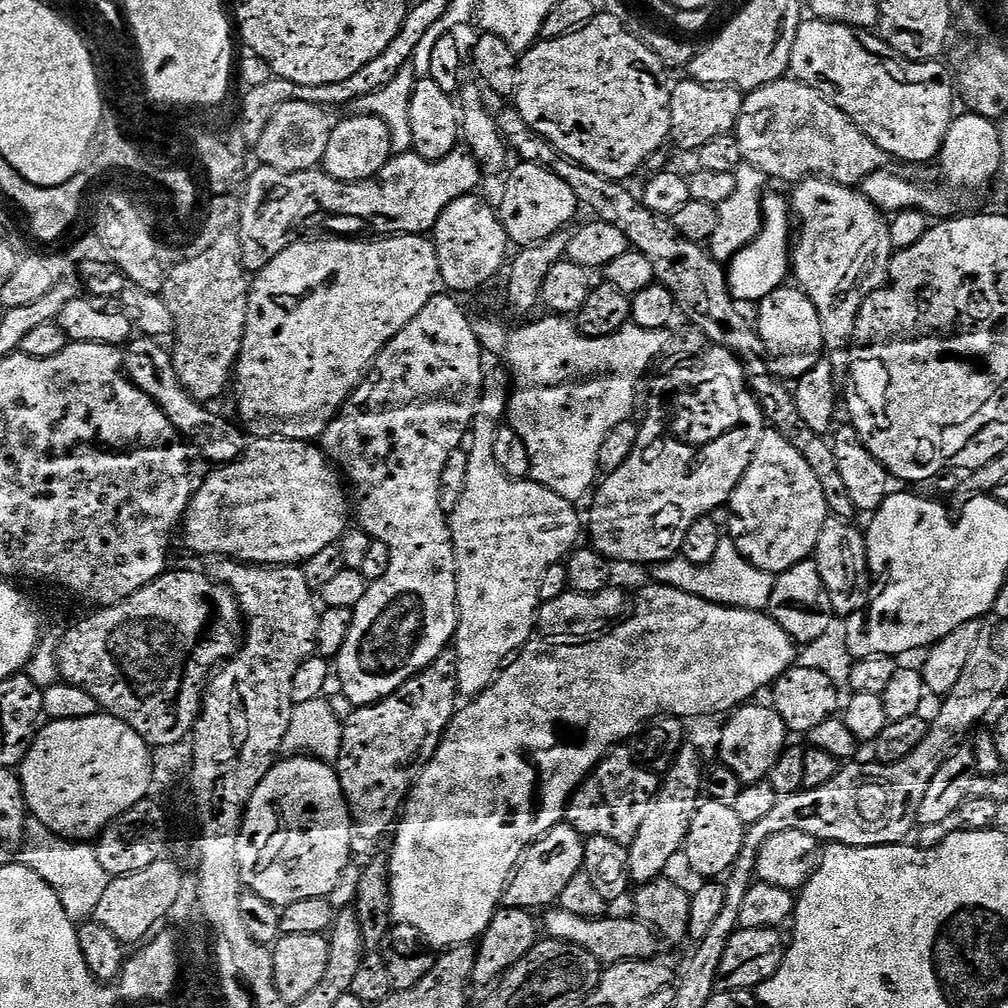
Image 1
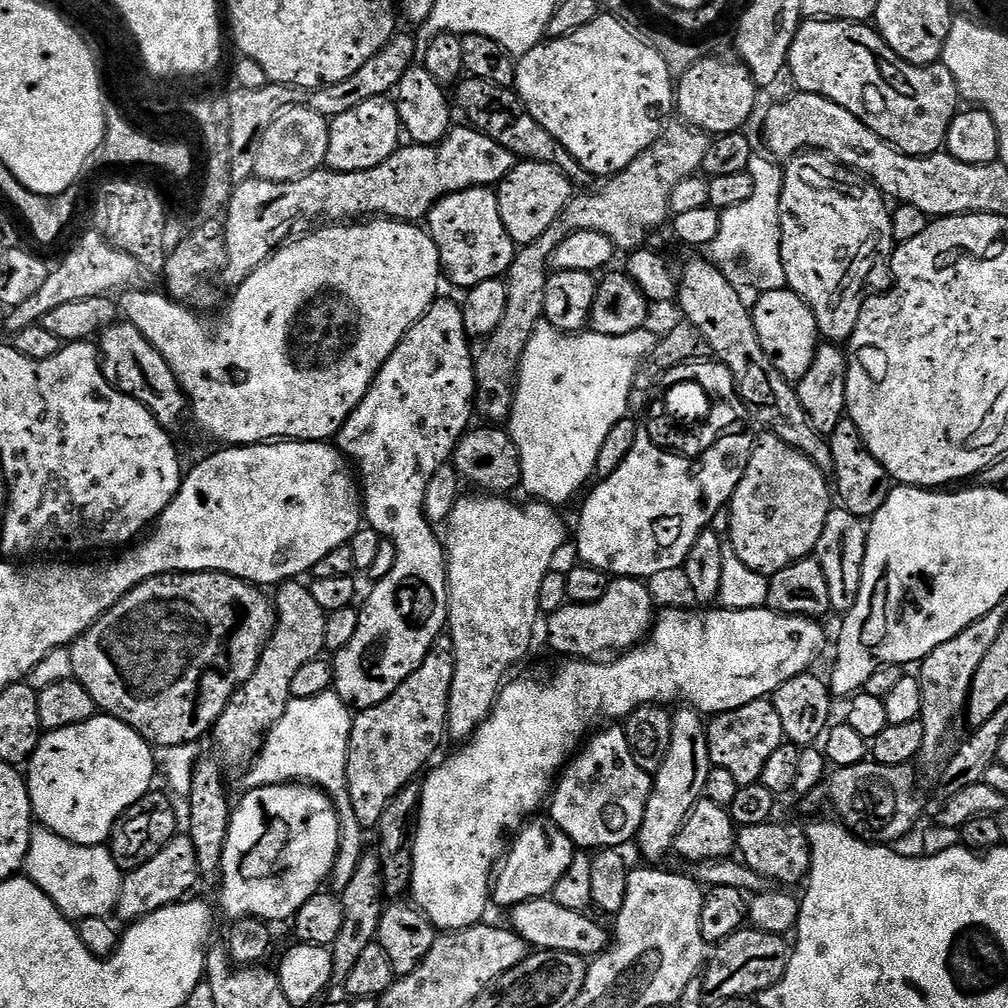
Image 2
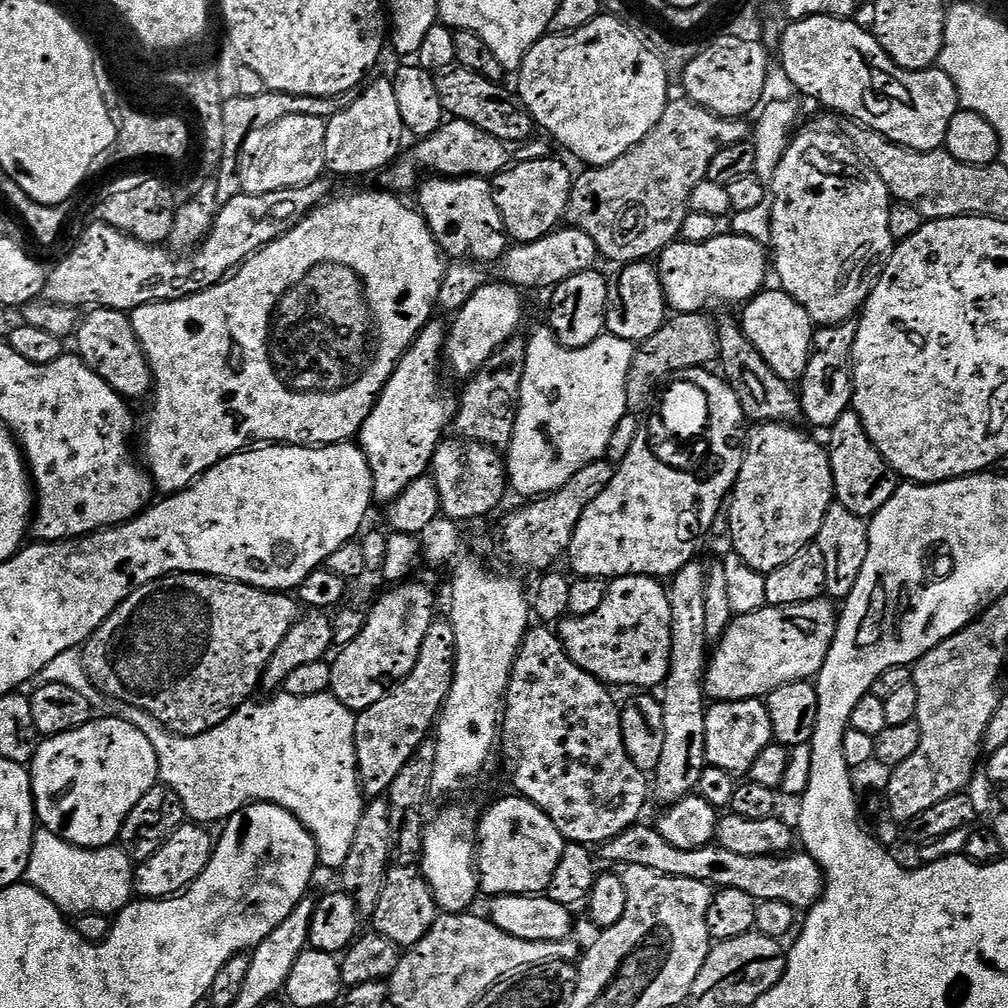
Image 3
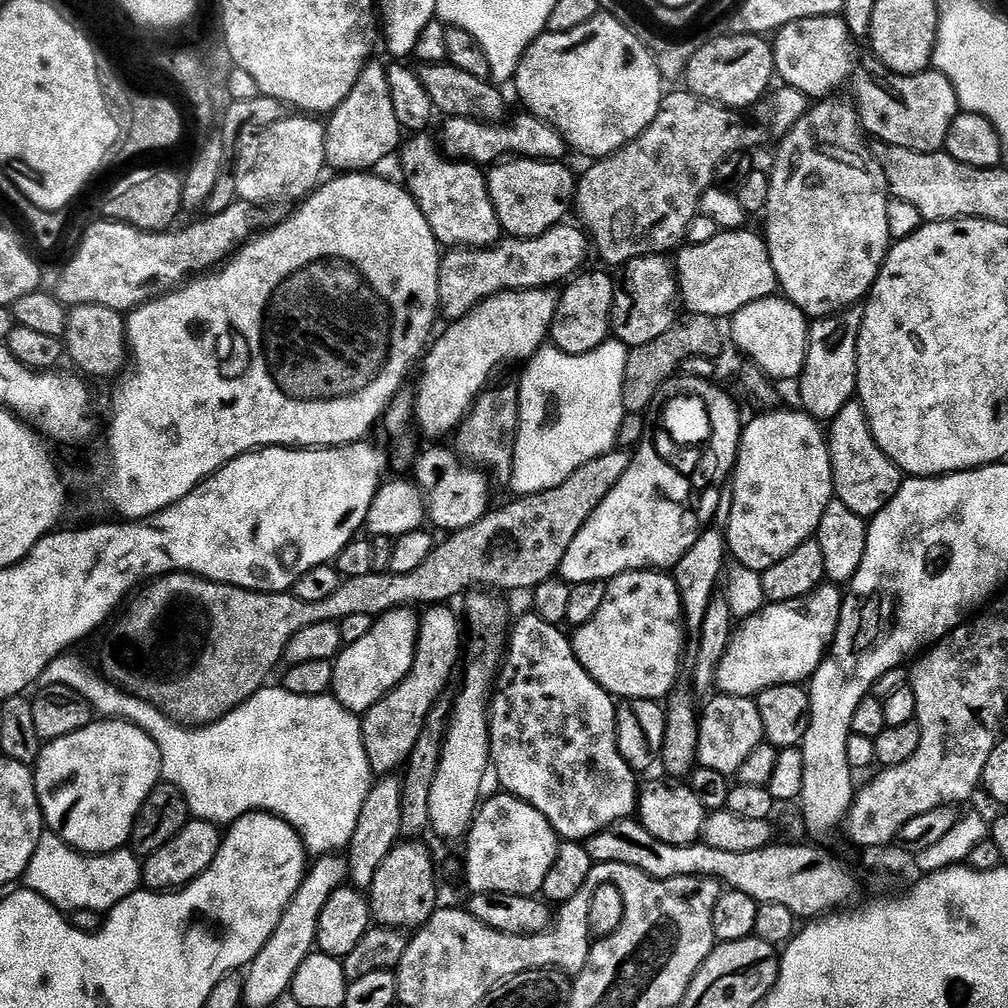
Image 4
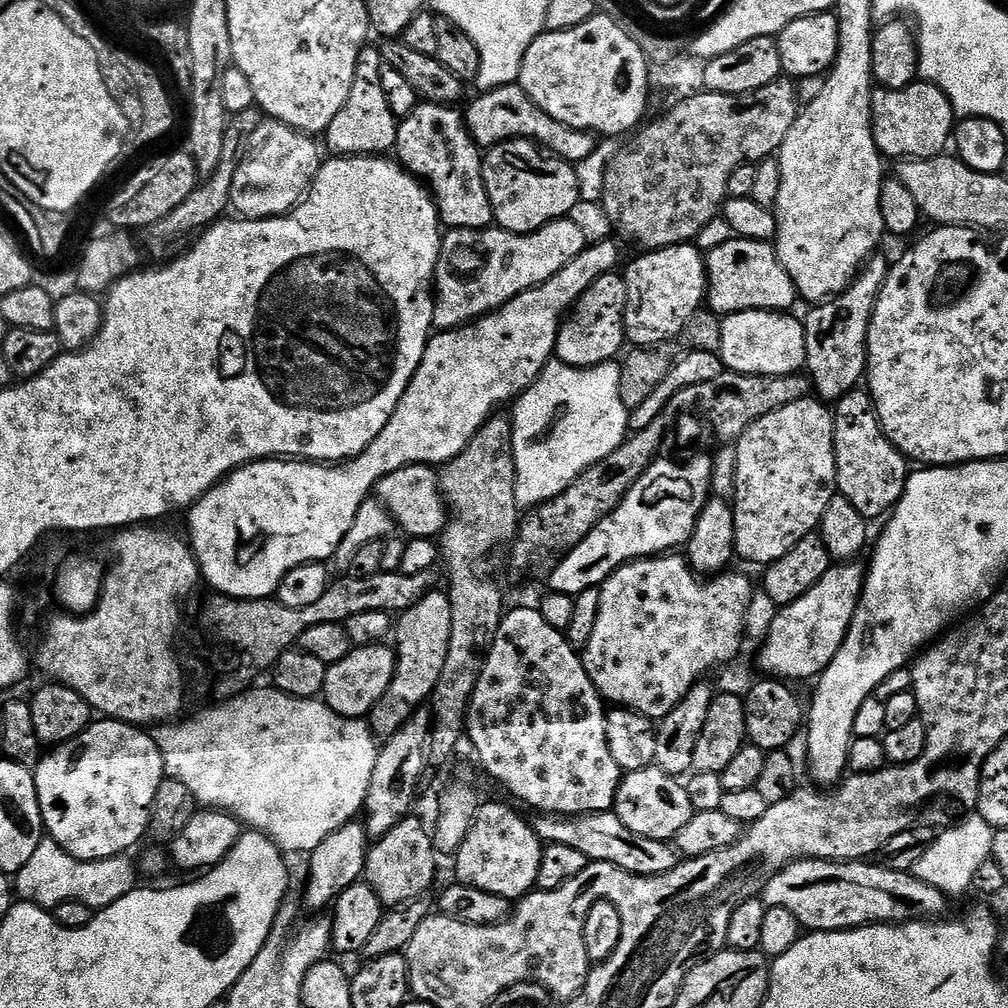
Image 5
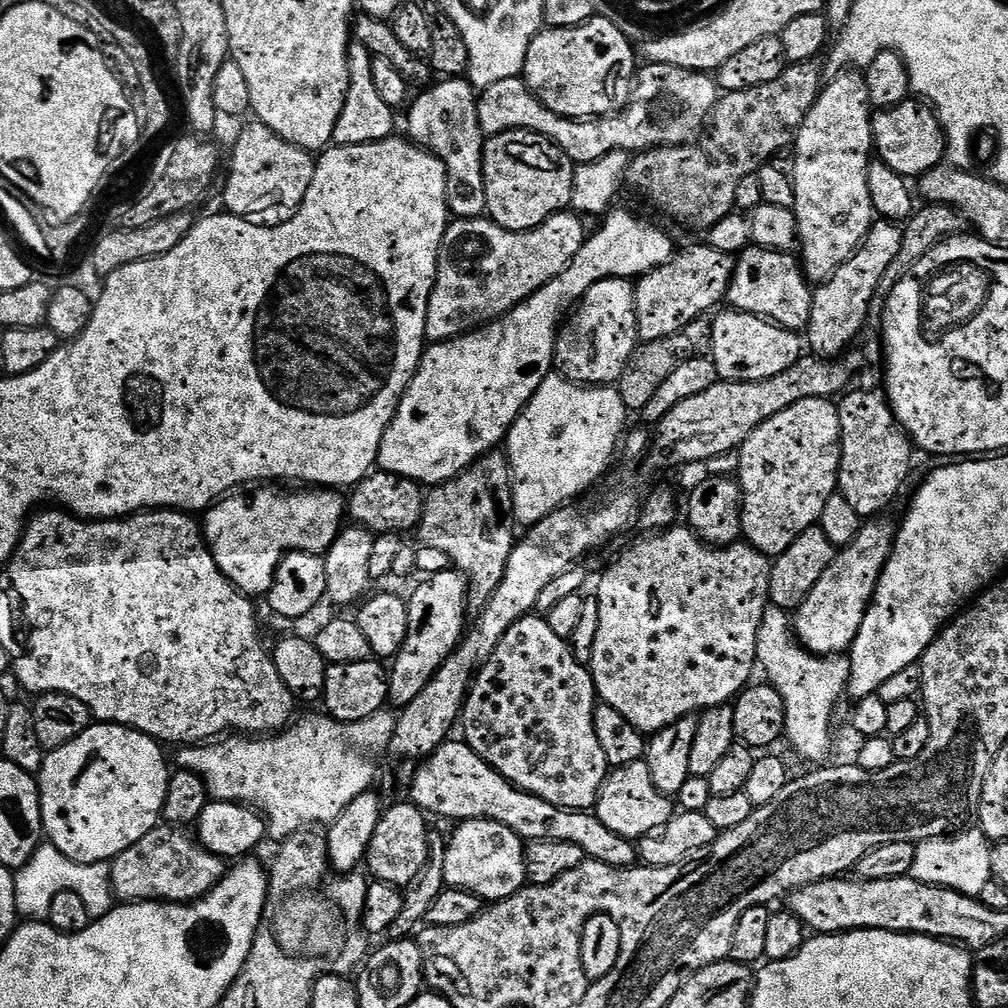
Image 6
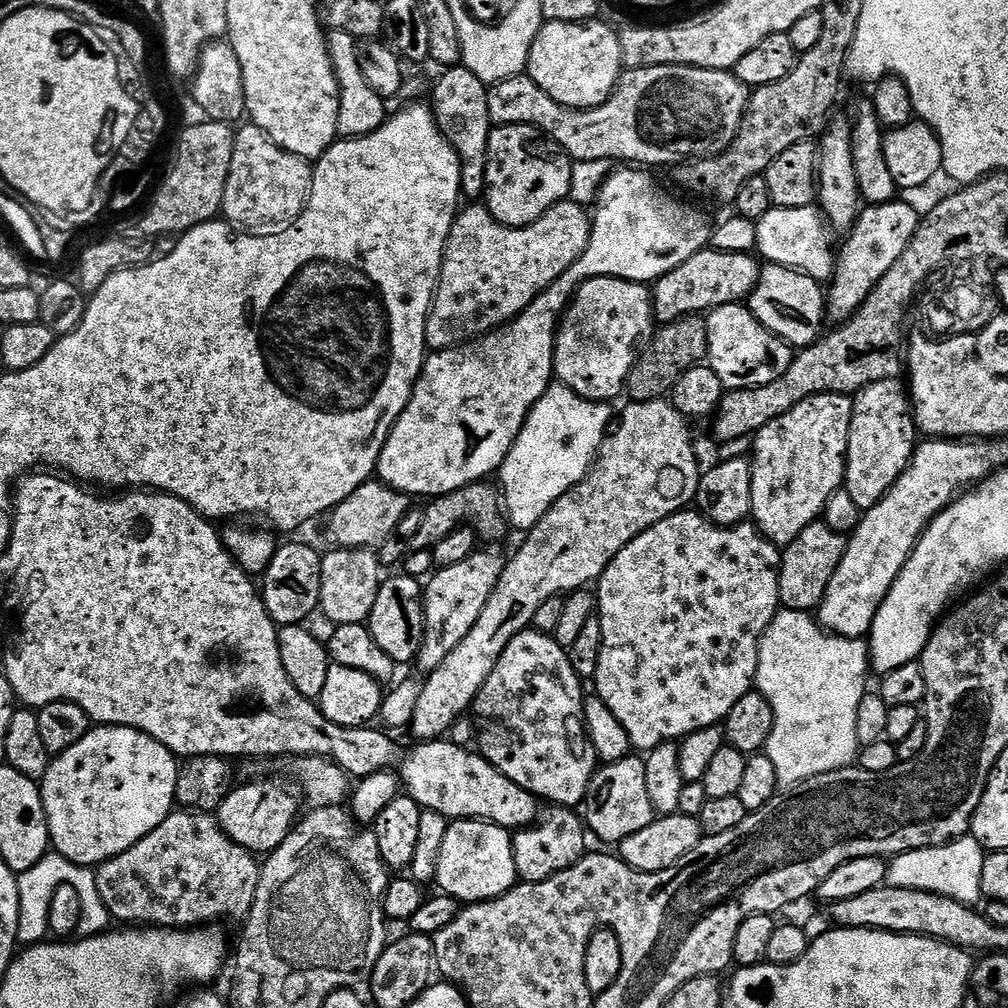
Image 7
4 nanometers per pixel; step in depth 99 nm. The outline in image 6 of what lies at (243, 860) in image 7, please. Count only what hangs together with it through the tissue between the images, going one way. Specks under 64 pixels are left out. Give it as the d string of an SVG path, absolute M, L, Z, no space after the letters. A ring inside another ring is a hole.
M157 826L111 861L113 897L120 902L159 900L179 904L199 900L207 894L224 876L225 861L207 852L199 839L184 832L187 831L176 826Z

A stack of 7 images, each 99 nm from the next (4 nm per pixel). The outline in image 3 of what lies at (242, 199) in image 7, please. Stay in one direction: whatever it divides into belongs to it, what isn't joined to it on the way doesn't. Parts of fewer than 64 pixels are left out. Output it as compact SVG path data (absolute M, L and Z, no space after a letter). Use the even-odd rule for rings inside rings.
M306 114L287 116L268 128L257 128L250 133L240 148L240 190L243 194L274 194L278 190L290 190L306 186L325 175L326 121L310 118Z

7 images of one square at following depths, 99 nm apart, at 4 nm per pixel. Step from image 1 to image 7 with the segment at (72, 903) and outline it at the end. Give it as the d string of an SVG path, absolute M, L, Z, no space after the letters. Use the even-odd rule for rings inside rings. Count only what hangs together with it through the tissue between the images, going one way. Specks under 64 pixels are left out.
M52 850L48 855L35 863L30 870L26 870L17 875L19 892L19 920L18 920L18 940L22 946L31 946L41 943L49 933L48 916L50 899L54 896L54 891L58 886L68 884L78 890L78 898L82 898L82 922L80 923L79 935L98 936L101 932L109 931L110 917L102 898L98 894L96 885L96 873L91 867L75 864Z

